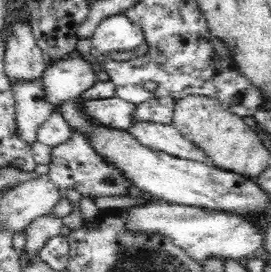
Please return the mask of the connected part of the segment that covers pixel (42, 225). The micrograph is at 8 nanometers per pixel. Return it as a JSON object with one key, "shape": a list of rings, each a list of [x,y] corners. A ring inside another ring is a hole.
{"shape":[[[51,212],[30,222],[29,226],[25,228],[27,237],[24,252],[39,254],[46,241],[49,241],[53,236],[60,235],[62,226],[64,226],[62,219]]]}

